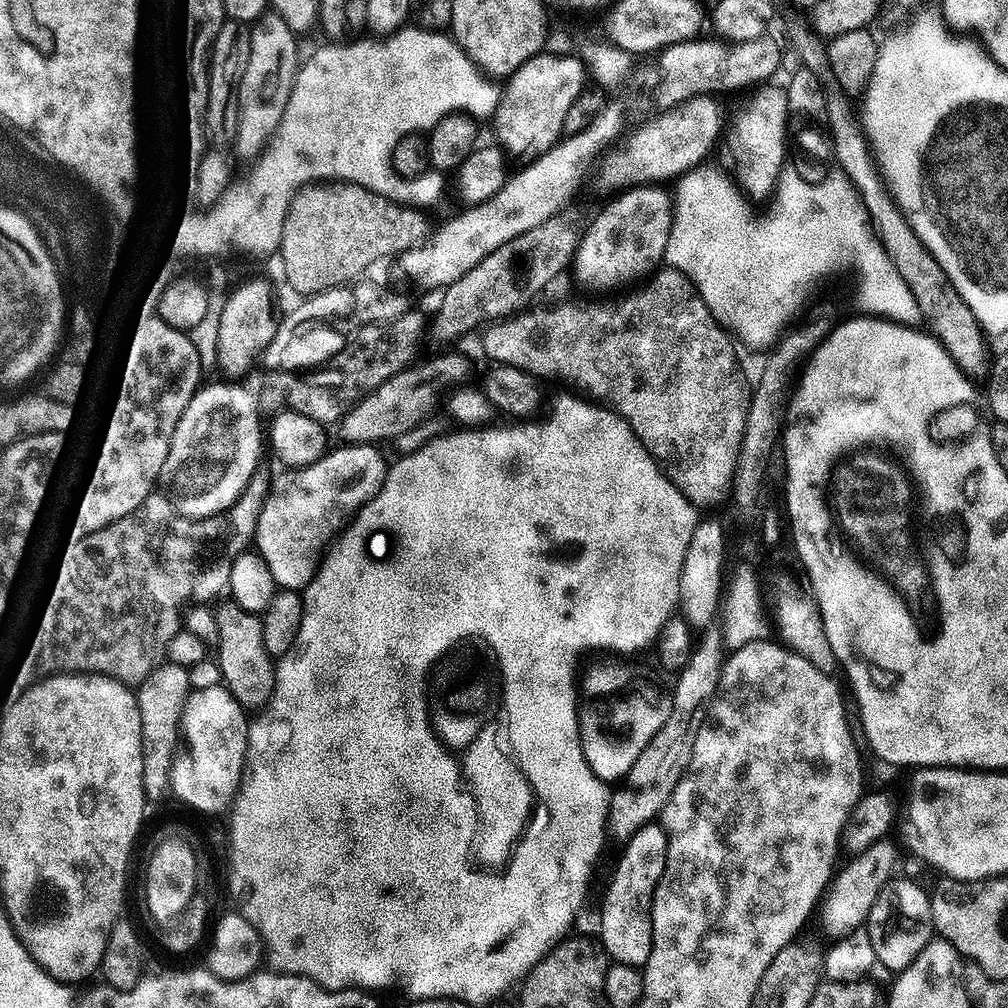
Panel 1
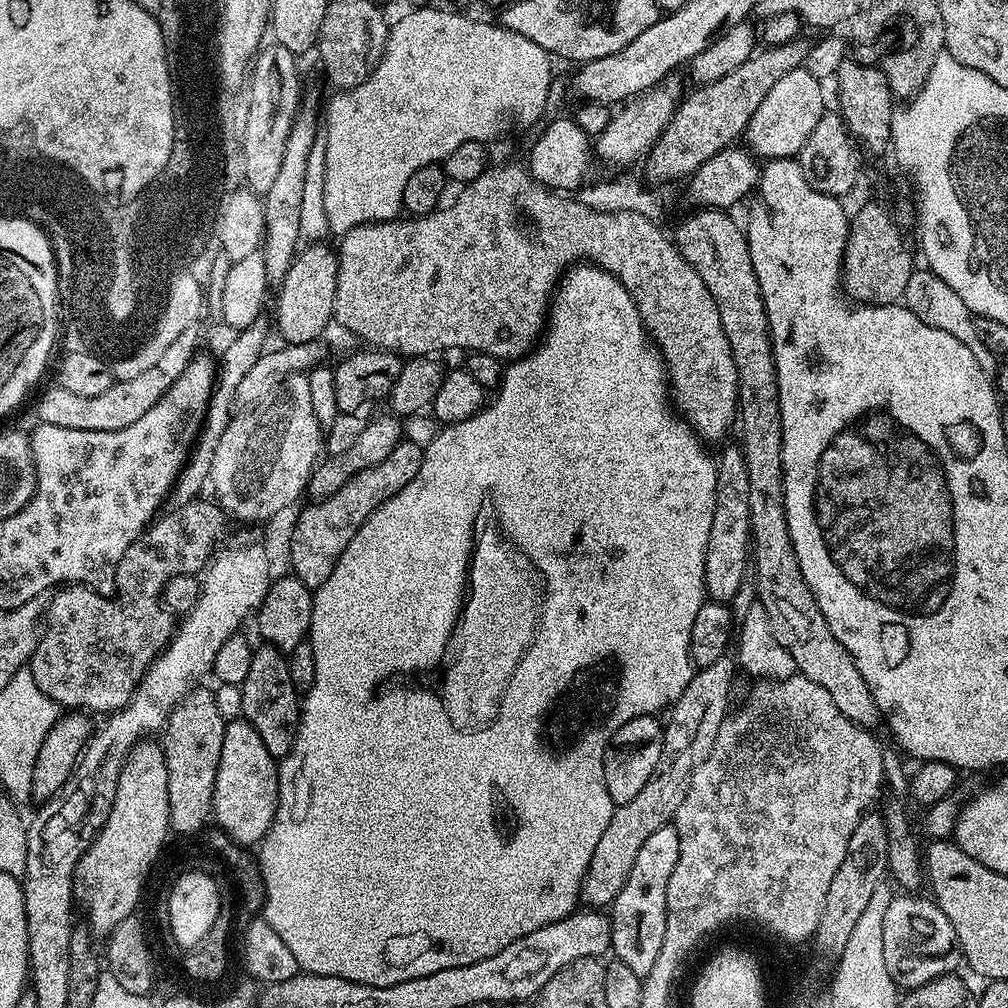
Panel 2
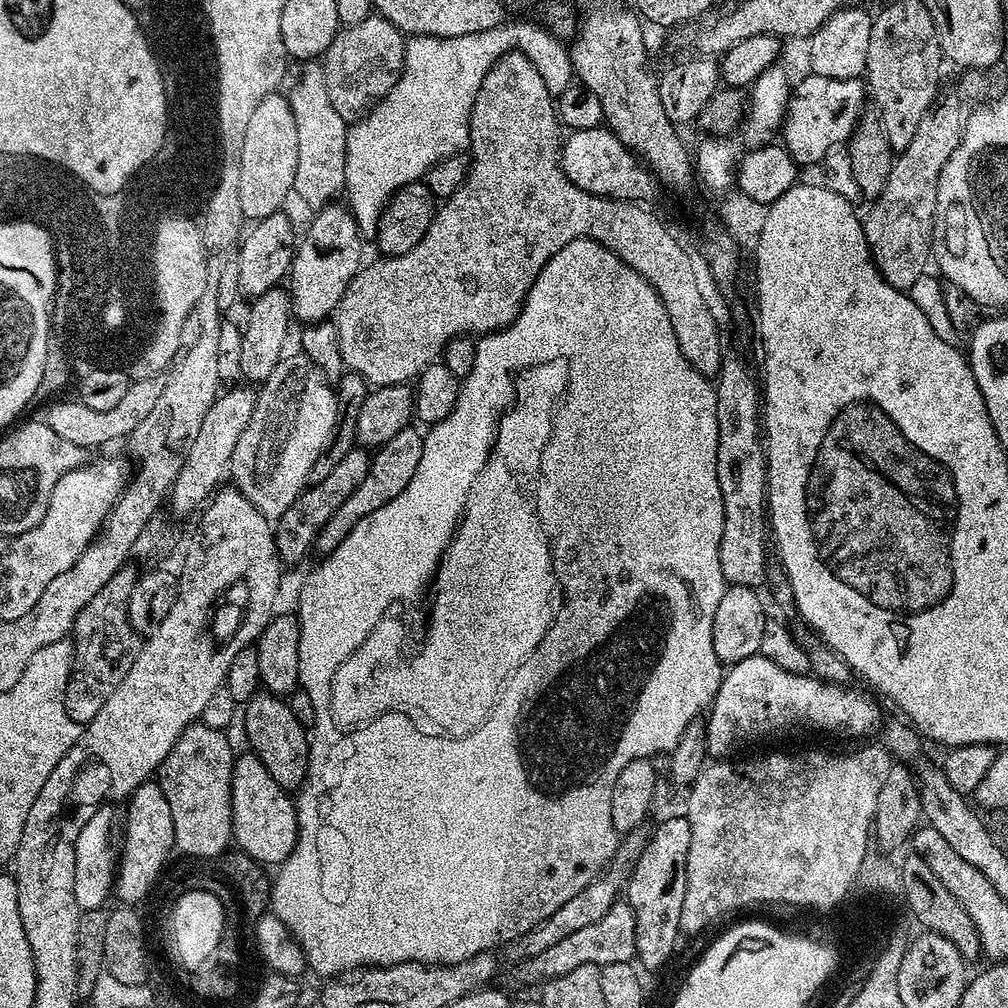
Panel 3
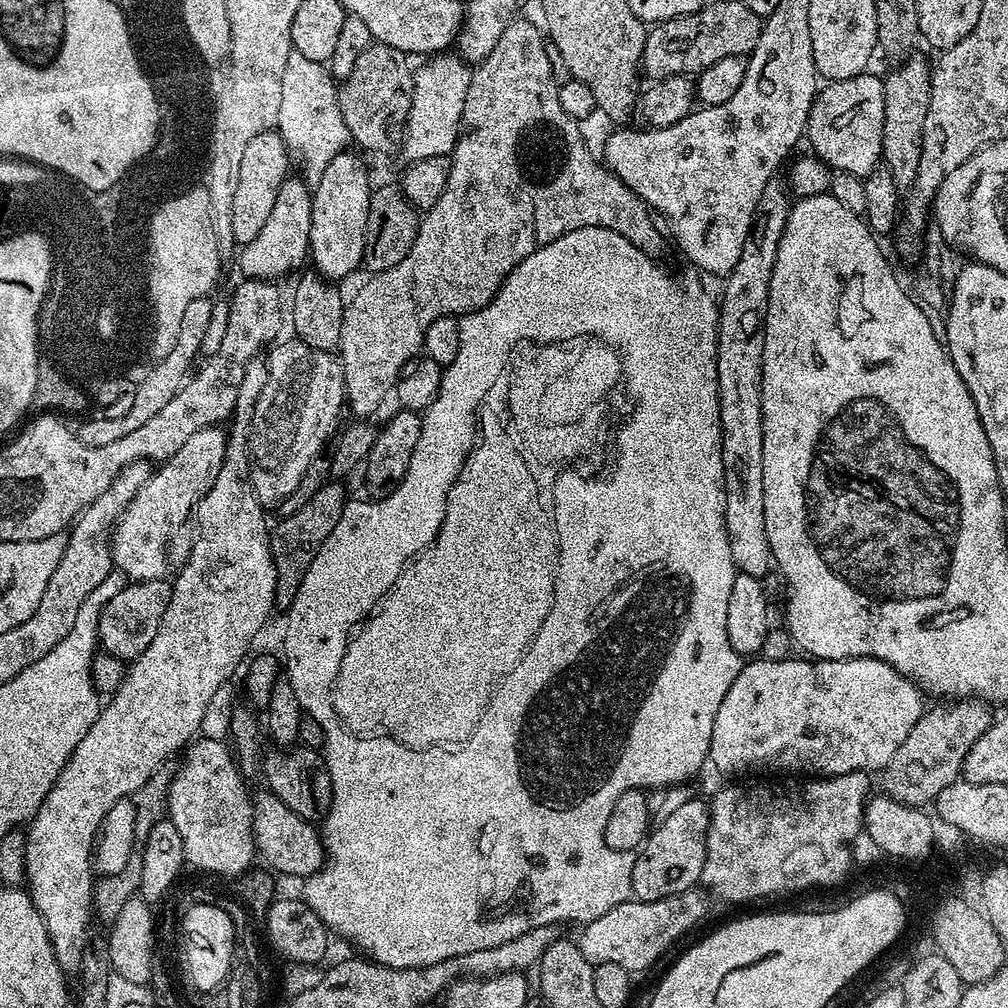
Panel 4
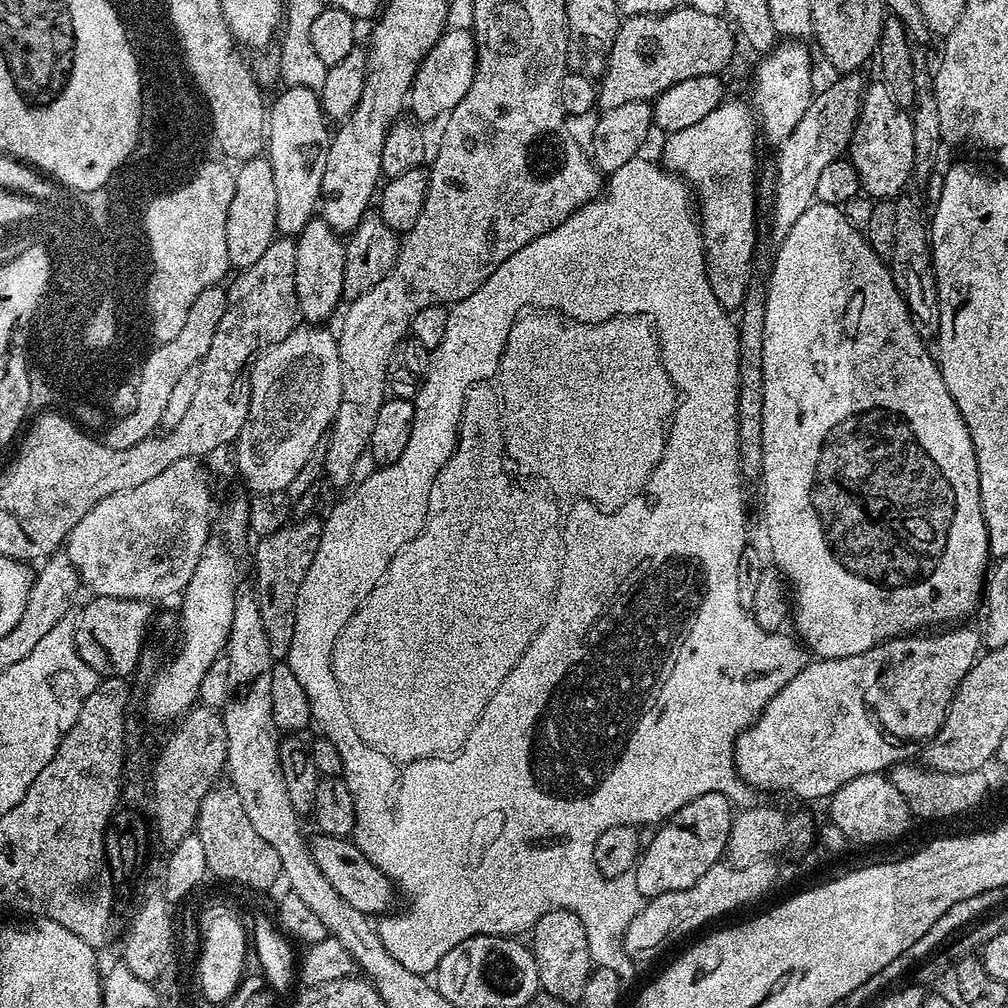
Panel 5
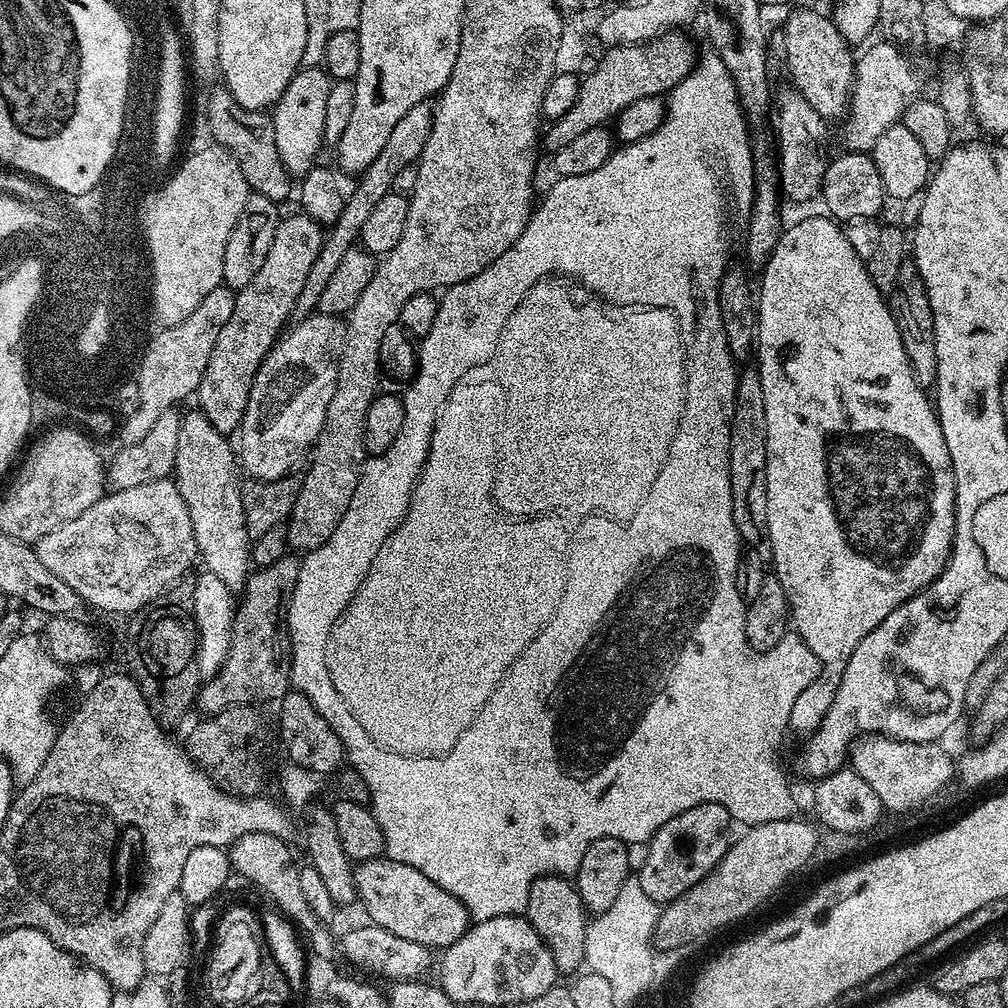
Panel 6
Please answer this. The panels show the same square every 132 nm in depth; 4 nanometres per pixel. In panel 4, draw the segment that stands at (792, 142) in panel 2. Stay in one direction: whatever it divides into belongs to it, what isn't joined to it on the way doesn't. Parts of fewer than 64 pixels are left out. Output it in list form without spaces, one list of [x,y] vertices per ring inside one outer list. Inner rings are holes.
[[[878,75],[833,80],[816,93],[816,101],[808,115],[806,144],[819,160],[824,160],[836,172],[849,172],[865,177],[882,160],[882,126],[884,125],[884,82]]]

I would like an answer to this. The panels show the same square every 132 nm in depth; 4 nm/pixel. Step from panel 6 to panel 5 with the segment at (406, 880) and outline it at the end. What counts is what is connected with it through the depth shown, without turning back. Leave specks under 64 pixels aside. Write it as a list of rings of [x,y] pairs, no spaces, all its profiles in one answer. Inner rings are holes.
[[[316,834],[316,837],[308,840],[308,852],[314,858],[318,870],[322,870],[326,878],[330,878],[330,886],[334,886],[334,890],[338,890],[338,894],[342,894],[342,898],[346,898],[346,902],[354,906],[354,910],[362,910],[372,918],[375,917],[375,912],[384,914],[391,909],[388,907],[391,906],[392,899],[397,899],[397,889],[388,876],[382,874],[382,870],[378,870],[378,866],[374,866],[366,858],[366,854],[362,854],[362,850],[358,850],[351,839]]]

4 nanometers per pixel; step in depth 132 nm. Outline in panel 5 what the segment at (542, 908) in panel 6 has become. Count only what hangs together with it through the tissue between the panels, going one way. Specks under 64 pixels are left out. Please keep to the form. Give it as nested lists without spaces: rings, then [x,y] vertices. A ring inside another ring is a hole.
[[[561,908],[542,914],[531,930],[530,947],[538,966],[538,982],[543,995],[564,1000],[570,1006],[582,1001],[582,990],[586,990],[586,978],[594,965],[590,958],[586,926],[582,926],[578,914]]]

